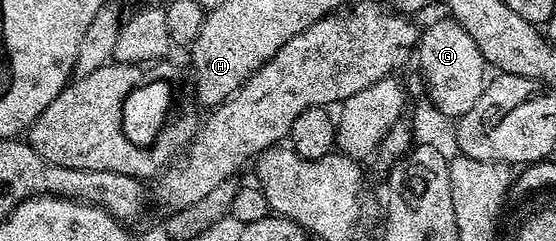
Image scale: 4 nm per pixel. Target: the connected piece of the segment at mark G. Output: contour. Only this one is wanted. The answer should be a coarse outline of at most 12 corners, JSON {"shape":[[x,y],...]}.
{"shape":[[443,17],[420,32],[428,100],[471,111],[487,66],[471,35]]}

